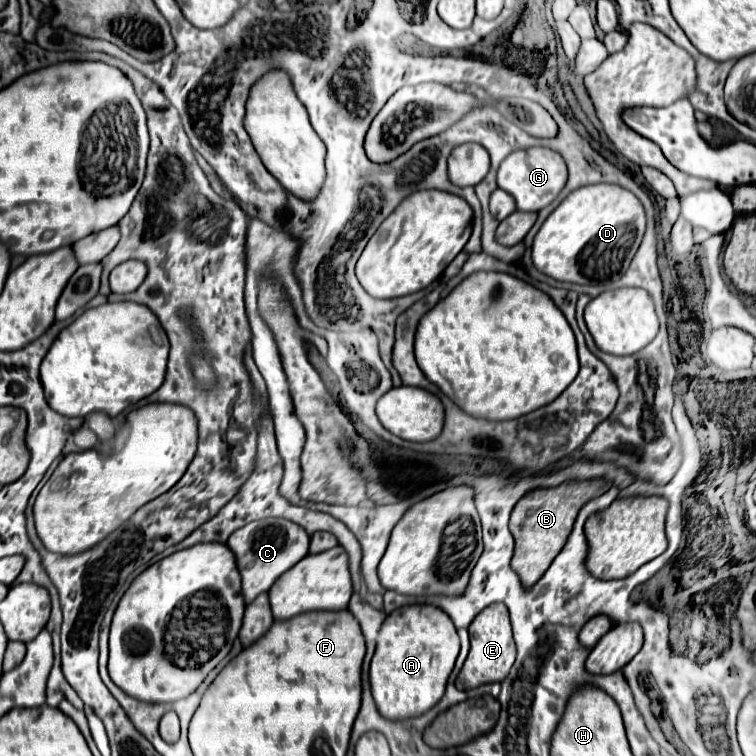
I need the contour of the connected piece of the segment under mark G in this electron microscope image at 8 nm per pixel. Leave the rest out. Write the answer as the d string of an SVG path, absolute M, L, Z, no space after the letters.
M528 147L510 153L498 169L498 187L508 191L516 199L520 211L540 211L550 205L558 193L564 189L568 179L568 167L564 157L558 151L548 147Z

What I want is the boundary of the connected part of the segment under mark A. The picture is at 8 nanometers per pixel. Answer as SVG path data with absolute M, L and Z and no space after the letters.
M406 605L392 611L380 631L370 663L374 701L386 719L410 719L442 699L448 675L460 651L460 637L450 617L434 605Z

